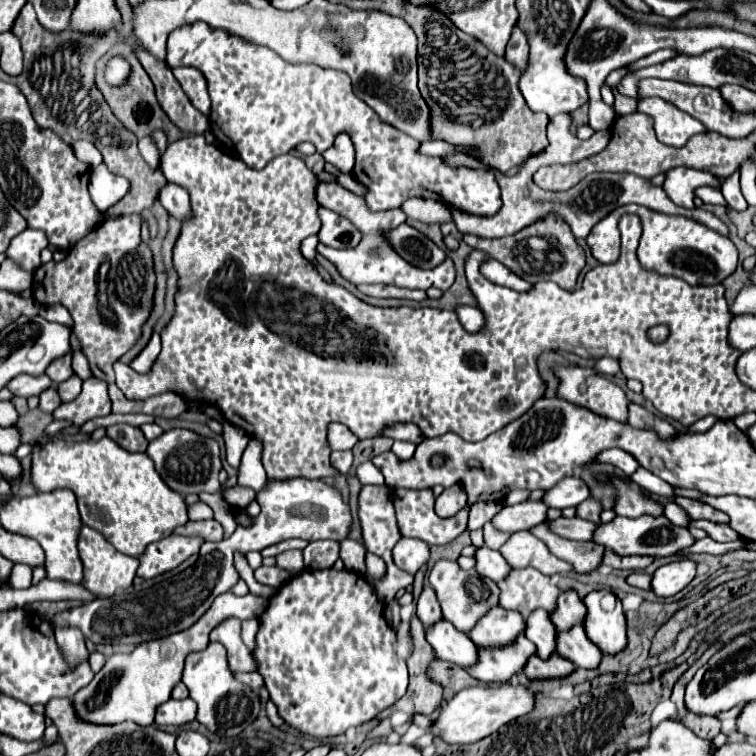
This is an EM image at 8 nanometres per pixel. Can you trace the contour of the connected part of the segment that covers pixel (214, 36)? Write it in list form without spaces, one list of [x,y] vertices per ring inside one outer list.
[[[204,22],[176,28],[168,38],[168,66],[194,66],[208,80],[212,98],[210,128],[216,138],[254,170],[262,170],[272,158],[288,154],[300,142],[316,144],[324,152],[332,136],[346,132],[356,148],[354,176],[368,188],[364,196],[370,210],[400,208],[406,198],[432,198],[450,208],[480,216],[500,210],[500,188],[490,172],[450,168],[440,158],[418,154],[418,142],[388,126],[352,90],[350,76],[316,64],[290,64],[264,46],[254,46],[212,30]]]

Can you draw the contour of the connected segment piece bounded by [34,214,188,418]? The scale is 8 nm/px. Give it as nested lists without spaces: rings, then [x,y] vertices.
[[[128,214],[120,218],[106,218],[98,228],[94,228],[86,238],[82,238],[70,254],[62,262],[48,262],[42,264],[34,272],[34,298],[40,304],[62,304],[74,318],[74,334],[82,342],[82,352],[90,362],[90,370],[96,378],[108,382],[108,392],[112,400],[114,414],[152,414],[152,416],[166,416],[174,418],[186,412],[188,404],[178,394],[158,394],[144,402],[134,402],[124,398],[120,388],[114,384],[114,368],[112,364],[118,362],[142,336],[142,326],[150,318],[154,308],[154,292],[156,292],[156,274],[154,274],[154,258],[148,244],[142,242],[140,236],[140,222],[138,214]]]

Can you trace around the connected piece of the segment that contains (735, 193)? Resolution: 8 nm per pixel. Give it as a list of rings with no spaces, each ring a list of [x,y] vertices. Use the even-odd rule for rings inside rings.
[[[738,172],[730,174],[728,178],[724,178],[724,182],[722,182],[722,194],[724,194],[724,198],[726,198],[726,202],[728,202],[730,208],[734,208],[734,210],[746,210],[748,208],[744,196],[740,192],[740,174]]]

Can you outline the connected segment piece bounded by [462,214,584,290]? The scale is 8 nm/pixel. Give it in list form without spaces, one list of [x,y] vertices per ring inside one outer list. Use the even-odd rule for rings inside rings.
[[[548,214],[548,218],[540,218],[532,226],[518,230],[510,238],[476,238],[474,234],[462,234],[464,242],[476,250],[486,252],[490,258],[502,262],[516,276],[524,278],[530,284],[536,282],[556,282],[564,290],[572,290],[576,286],[576,278],[584,266],[584,248],[578,246],[576,238],[570,234],[568,224],[556,214]]]

